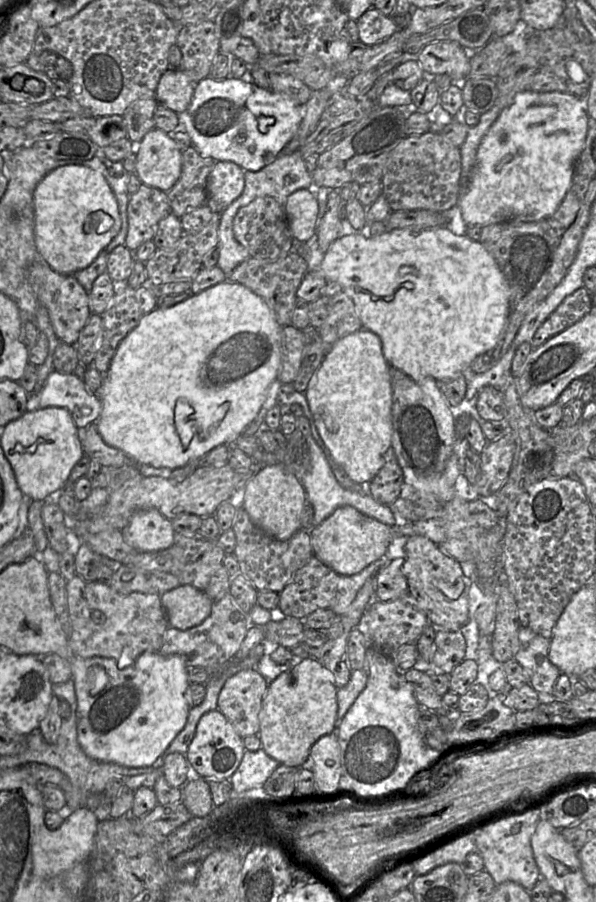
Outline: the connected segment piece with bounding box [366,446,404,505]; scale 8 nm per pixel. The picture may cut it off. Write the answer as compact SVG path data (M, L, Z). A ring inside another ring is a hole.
M391 446L385 453L382 468L366 485L366 491L377 502L390 505L400 496L403 483L403 471Z

